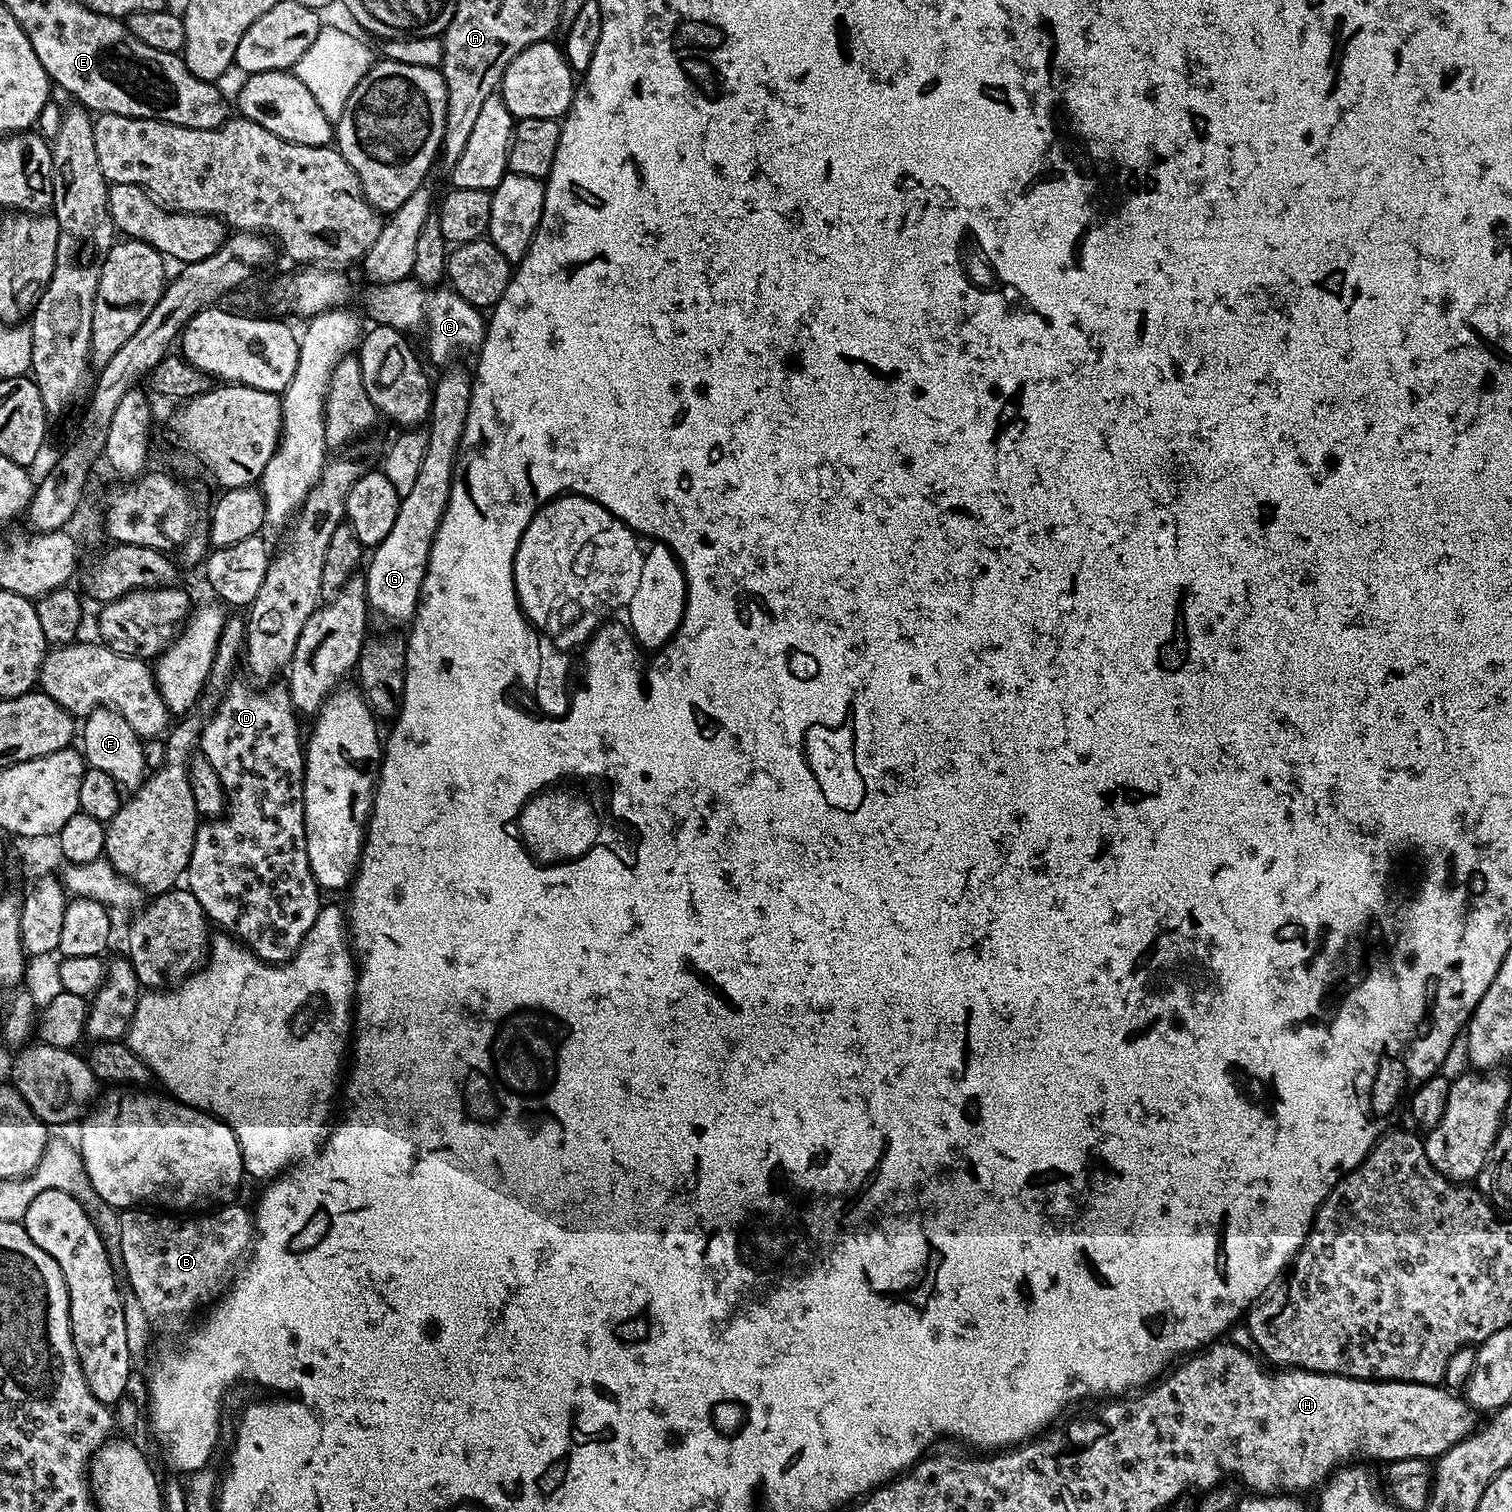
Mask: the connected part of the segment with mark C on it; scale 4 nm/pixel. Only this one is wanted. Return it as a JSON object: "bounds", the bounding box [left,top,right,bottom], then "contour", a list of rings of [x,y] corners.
{"bounds":[366,277,485,366],"contour":[[[411,277],[400,280],[398,283],[376,284],[366,296],[366,310],[373,319],[372,322],[376,324],[390,326],[403,332],[411,332],[410,330],[420,332],[424,328],[424,344],[428,347],[428,356],[434,363],[440,364],[439,366],[451,365],[459,361],[456,359],[466,355],[467,352],[475,353],[484,343],[485,313],[470,302],[466,302],[466,299],[460,297],[448,286],[429,286]]]}

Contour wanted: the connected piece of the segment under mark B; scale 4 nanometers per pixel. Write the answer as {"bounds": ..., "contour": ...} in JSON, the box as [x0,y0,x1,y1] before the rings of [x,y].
{"bounds":[118,1202,254,1325],"contour":[[[240,1202],[223,1205],[207,1214],[189,1215],[192,1216],[189,1220],[179,1220],[176,1216],[179,1215],[161,1214],[140,1206],[126,1208],[119,1213],[118,1260],[124,1263],[124,1272],[128,1275],[127,1287],[132,1288],[148,1319],[157,1325],[176,1324],[183,1316],[190,1315],[199,1304],[206,1303],[211,1296],[219,1297],[233,1275],[232,1267],[240,1259],[245,1259],[246,1253],[254,1244],[254,1216]]]}

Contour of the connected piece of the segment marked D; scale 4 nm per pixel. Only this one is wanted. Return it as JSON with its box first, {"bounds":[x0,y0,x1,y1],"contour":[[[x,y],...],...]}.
{"bounds":[186,678,322,964],"contour":[[[240,678],[233,679],[200,734],[199,751],[210,758],[210,766],[222,778],[226,815],[197,827],[186,887],[198,898],[205,916],[215,927],[216,924],[220,927],[217,929],[221,933],[239,940],[259,960],[284,964],[296,955],[322,907],[322,889],[316,885],[306,858],[302,732],[300,736],[296,725],[298,713],[292,706],[287,683],[273,682],[263,690],[248,684],[243,684]]]}

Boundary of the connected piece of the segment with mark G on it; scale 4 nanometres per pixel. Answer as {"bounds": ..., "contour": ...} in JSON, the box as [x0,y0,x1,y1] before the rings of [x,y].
{"bounds":[366,366,474,625],"contour":[[[460,366],[445,367],[441,371],[444,373],[438,378],[435,377],[432,386],[432,407],[428,410],[426,421],[428,441],[426,442],[426,458],[422,458],[422,470],[418,470],[418,478],[414,482],[414,487],[410,489],[410,494],[400,497],[398,518],[394,518],[394,527],[391,528],[390,534],[386,534],[386,538],[382,538],[382,542],[370,552],[372,561],[368,564],[368,572],[366,571],[368,607],[375,615],[377,612],[382,619],[389,620],[392,624],[407,625],[416,614],[416,606],[420,603],[422,582],[428,569],[432,543],[450,498],[450,486],[452,485],[458,446],[462,438],[462,430],[466,426],[466,414],[470,414],[470,398],[474,379],[473,373],[469,369],[467,372],[464,368],[456,367]]]}

